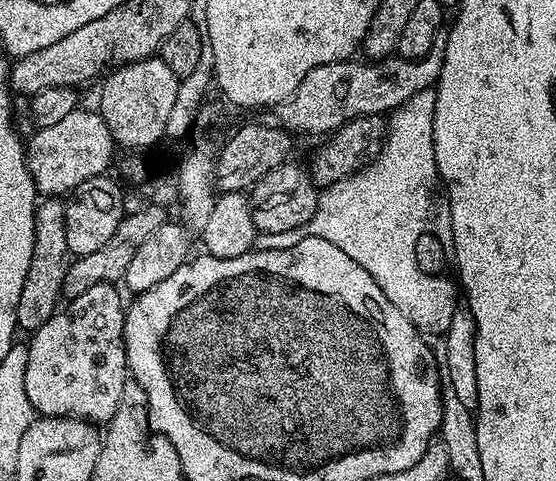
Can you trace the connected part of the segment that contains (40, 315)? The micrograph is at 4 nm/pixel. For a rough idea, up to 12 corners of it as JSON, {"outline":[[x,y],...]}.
{"outline":[[65,202],[36,206],[34,255],[16,324],[34,331],[58,312],[70,254]]}

